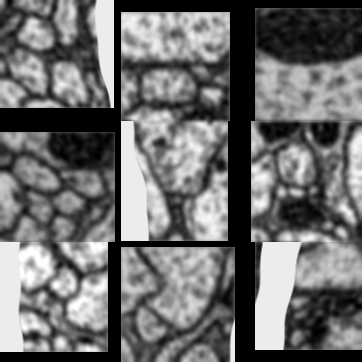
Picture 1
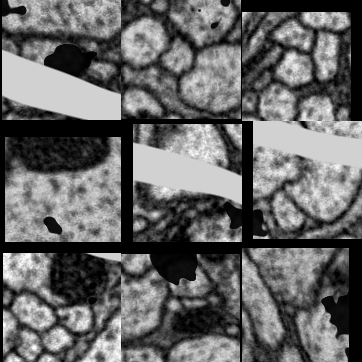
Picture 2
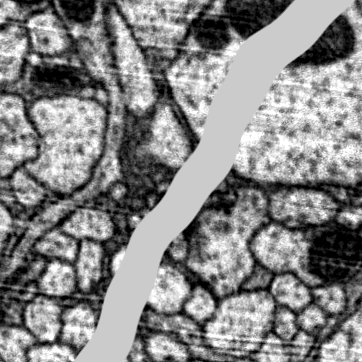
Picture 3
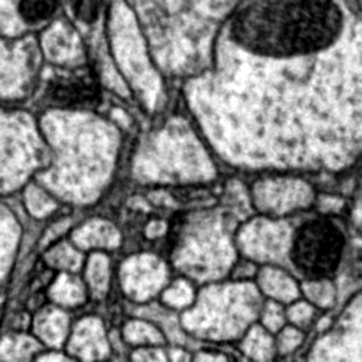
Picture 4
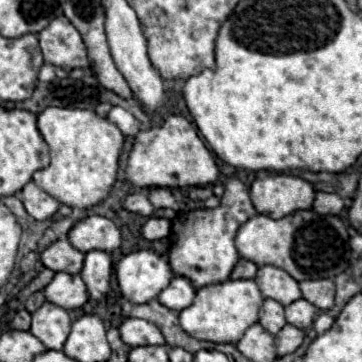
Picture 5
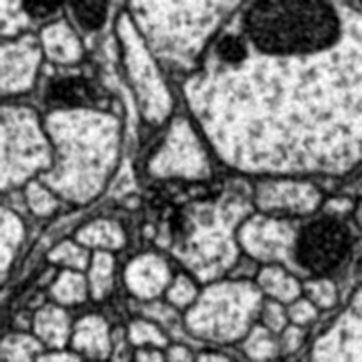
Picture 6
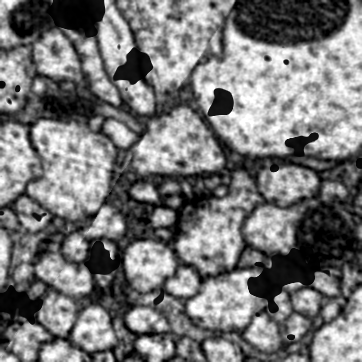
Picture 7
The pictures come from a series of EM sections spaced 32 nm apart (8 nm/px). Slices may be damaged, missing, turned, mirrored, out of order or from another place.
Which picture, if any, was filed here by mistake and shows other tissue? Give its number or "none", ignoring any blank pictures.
none

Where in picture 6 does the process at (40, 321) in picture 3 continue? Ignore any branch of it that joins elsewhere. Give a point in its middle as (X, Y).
(53, 323)

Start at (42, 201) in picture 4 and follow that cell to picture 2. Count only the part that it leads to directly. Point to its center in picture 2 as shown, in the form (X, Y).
(288, 216)

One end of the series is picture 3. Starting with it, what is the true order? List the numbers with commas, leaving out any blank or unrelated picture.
3, 6, 2, 1, 4, 5, 7

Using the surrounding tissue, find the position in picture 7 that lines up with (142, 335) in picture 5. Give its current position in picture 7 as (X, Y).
(149, 323)

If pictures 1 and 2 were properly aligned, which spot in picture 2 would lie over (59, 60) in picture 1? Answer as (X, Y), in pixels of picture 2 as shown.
(312, 95)

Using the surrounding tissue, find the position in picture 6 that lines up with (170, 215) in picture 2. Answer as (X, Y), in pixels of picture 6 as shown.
(164, 196)

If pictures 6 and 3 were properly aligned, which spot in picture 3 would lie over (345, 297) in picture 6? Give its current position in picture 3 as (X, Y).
(353, 303)

